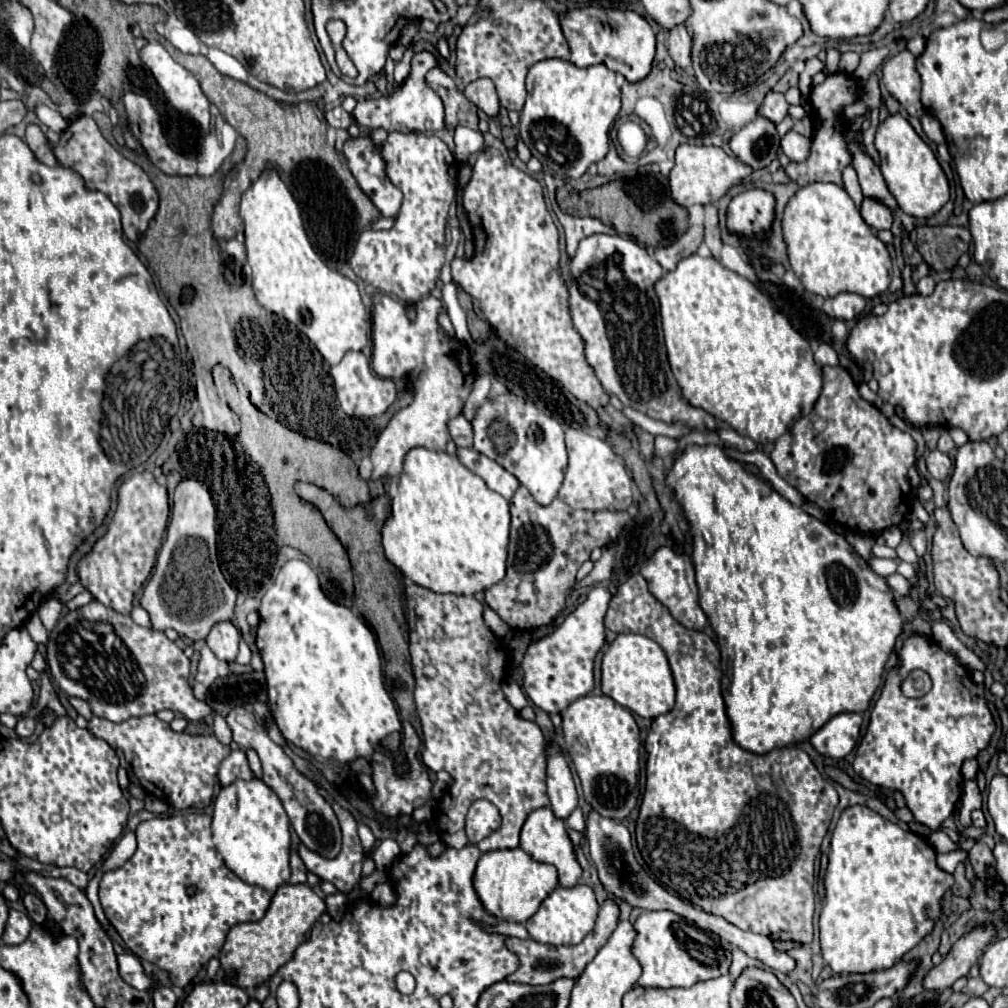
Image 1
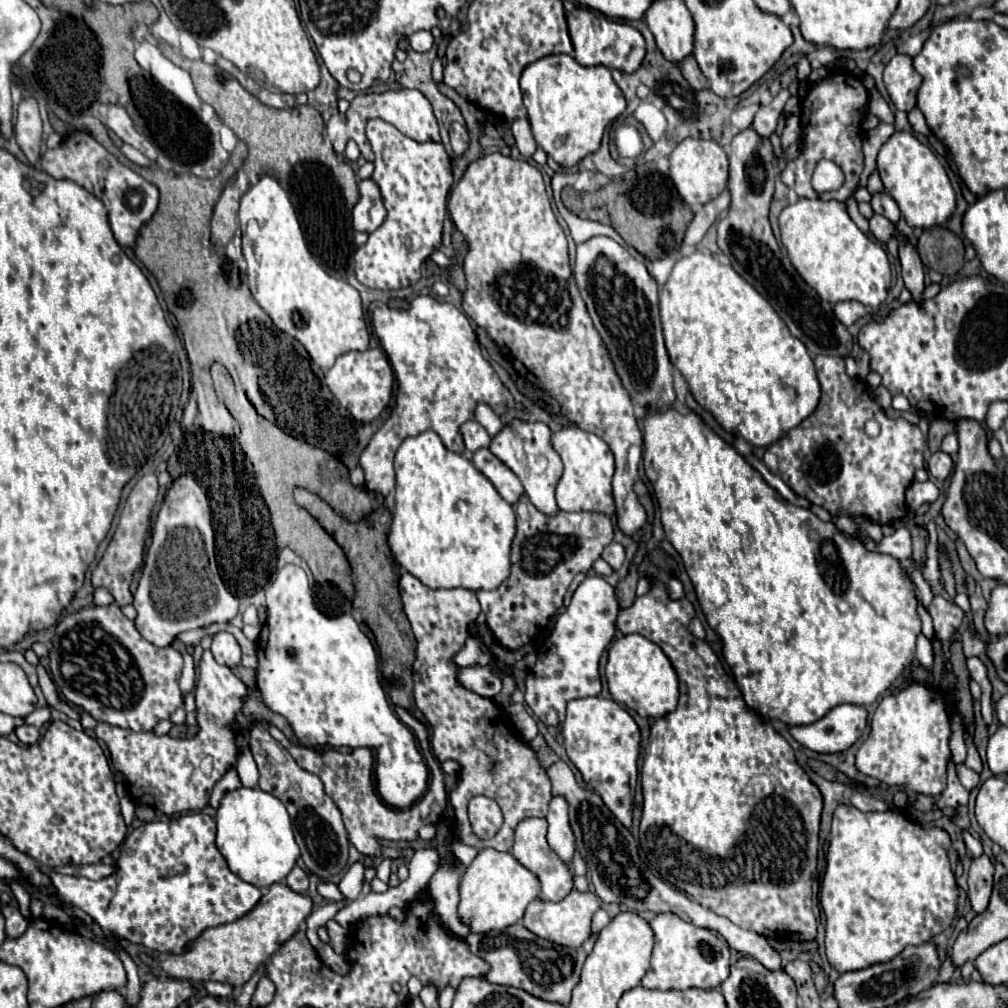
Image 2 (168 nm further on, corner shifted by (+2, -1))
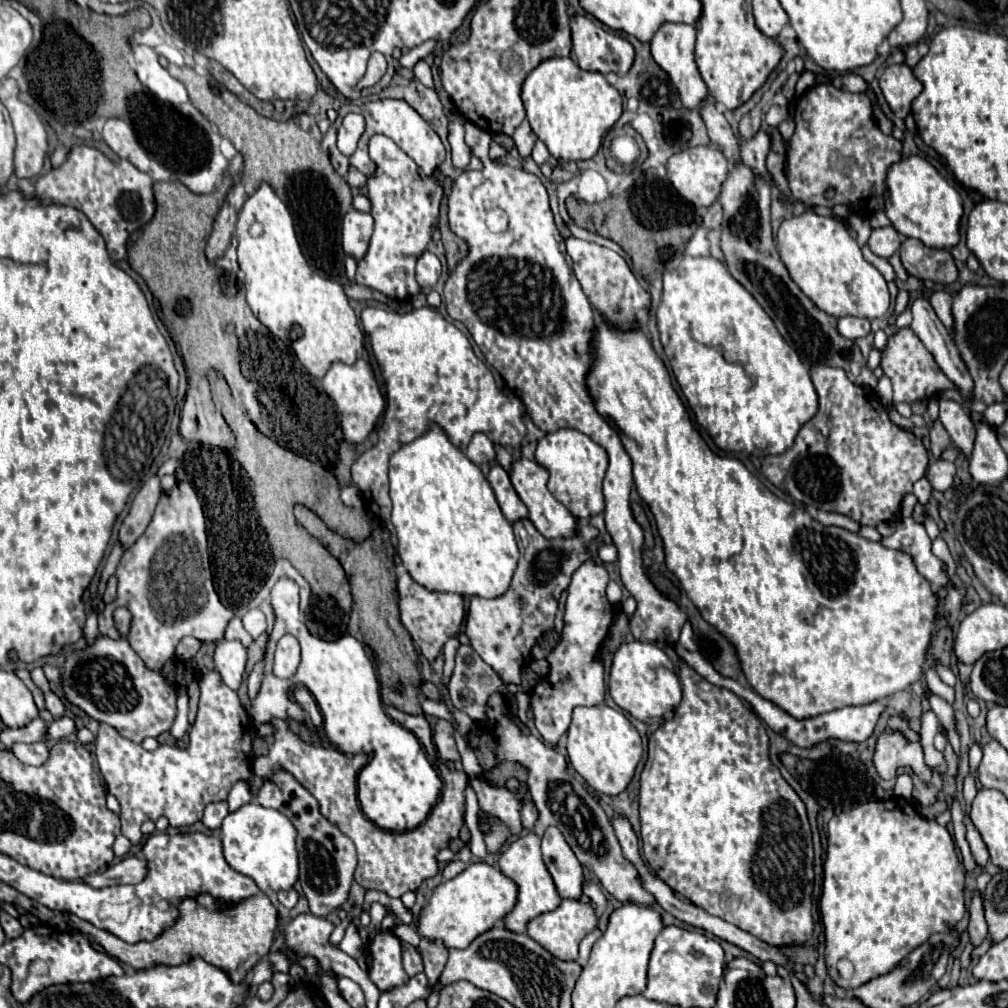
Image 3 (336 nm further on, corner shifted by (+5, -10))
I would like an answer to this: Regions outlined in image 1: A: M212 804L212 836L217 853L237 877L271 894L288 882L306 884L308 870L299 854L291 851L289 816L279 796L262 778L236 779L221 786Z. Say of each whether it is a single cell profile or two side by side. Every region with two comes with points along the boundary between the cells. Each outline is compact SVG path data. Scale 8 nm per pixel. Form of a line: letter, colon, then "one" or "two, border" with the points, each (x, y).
A: two, border (290, 850), (289, 866), (288, 881)

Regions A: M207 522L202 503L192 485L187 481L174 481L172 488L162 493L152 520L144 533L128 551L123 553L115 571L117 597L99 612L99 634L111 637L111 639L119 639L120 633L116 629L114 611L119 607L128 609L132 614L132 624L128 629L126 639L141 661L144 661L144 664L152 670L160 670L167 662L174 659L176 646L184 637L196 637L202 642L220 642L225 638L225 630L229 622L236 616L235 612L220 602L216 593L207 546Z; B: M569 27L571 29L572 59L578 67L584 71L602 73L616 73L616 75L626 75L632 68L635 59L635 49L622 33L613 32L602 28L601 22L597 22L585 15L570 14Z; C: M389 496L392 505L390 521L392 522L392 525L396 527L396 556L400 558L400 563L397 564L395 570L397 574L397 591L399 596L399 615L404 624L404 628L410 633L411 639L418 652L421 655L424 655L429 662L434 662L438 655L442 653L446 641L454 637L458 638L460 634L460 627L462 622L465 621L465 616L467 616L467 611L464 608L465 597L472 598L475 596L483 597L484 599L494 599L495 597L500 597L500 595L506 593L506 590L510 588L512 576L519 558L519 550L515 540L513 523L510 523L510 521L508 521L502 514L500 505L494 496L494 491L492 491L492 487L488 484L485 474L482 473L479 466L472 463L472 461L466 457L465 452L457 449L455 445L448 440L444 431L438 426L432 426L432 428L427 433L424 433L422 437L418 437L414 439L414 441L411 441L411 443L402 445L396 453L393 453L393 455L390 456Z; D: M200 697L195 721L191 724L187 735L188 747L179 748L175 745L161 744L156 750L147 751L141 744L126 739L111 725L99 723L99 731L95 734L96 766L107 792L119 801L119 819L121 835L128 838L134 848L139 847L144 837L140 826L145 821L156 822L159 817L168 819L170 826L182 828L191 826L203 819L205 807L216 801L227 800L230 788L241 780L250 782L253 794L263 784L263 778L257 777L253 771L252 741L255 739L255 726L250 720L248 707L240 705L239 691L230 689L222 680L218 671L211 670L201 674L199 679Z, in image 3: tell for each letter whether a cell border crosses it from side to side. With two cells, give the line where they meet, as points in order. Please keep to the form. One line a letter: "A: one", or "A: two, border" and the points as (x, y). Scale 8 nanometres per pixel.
A: one
B: one
C: two, border (399, 563), (417, 582), (429, 590), (453, 592), (465, 596)
D: one

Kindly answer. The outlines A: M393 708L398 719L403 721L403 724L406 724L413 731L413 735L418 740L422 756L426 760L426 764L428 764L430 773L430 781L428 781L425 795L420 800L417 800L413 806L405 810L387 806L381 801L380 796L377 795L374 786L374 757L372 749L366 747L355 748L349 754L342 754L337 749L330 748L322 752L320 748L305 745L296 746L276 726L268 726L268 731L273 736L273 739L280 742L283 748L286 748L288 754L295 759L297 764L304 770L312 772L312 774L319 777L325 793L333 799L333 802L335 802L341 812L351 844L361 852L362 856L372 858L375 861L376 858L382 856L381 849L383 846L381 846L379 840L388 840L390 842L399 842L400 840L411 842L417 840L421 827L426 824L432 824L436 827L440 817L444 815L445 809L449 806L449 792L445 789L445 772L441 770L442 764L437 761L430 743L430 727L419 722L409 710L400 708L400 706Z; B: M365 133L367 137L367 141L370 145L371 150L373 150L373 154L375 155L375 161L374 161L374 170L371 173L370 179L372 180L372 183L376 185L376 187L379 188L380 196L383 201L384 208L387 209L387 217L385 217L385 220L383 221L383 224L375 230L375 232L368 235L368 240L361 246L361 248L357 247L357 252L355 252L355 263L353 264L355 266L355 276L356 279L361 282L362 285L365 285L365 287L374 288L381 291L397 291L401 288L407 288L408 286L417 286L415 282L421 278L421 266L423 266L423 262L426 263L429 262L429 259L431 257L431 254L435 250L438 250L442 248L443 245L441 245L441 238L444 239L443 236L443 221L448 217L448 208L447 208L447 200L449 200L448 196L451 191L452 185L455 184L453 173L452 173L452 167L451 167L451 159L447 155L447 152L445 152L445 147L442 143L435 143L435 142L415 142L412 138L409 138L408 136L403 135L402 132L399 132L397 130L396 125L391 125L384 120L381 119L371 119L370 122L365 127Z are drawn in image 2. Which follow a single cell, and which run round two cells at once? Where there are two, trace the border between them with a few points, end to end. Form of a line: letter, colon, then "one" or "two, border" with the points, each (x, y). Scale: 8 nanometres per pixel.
A: one
B: one

